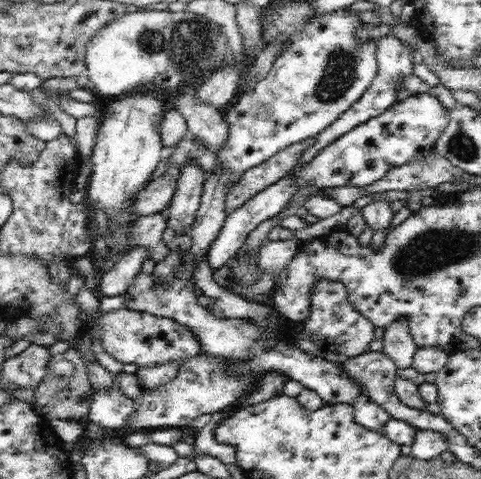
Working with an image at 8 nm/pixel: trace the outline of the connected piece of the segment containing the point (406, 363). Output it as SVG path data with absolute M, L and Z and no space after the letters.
M396 322L385 329L383 343L382 352L394 363L398 372L413 367L417 348L403 322Z

